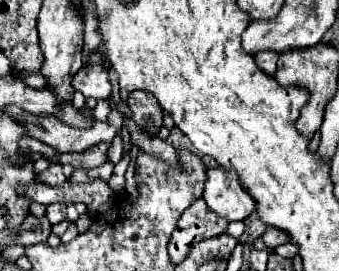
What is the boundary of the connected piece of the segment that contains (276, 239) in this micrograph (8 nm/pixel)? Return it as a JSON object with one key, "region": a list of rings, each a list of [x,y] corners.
{"region":[[[267,227],[262,239],[265,245],[270,249],[274,249],[279,245],[290,242],[288,234],[284,234],[284,232],[280,232],[280,230],[272,227]]]}

